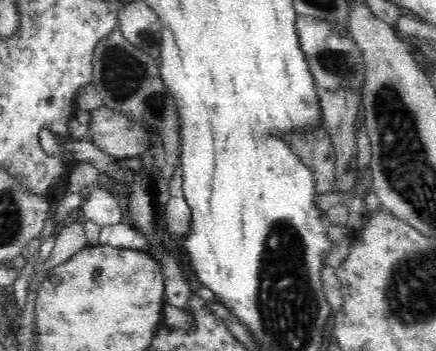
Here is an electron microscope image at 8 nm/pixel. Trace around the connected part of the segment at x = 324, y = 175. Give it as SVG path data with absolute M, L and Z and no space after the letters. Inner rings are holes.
M319 118L318 125L314 127L291 129L283 133L280 140L308 168L308 172L311 172L316 194L332 192L335 186L336 154L324 118Z

